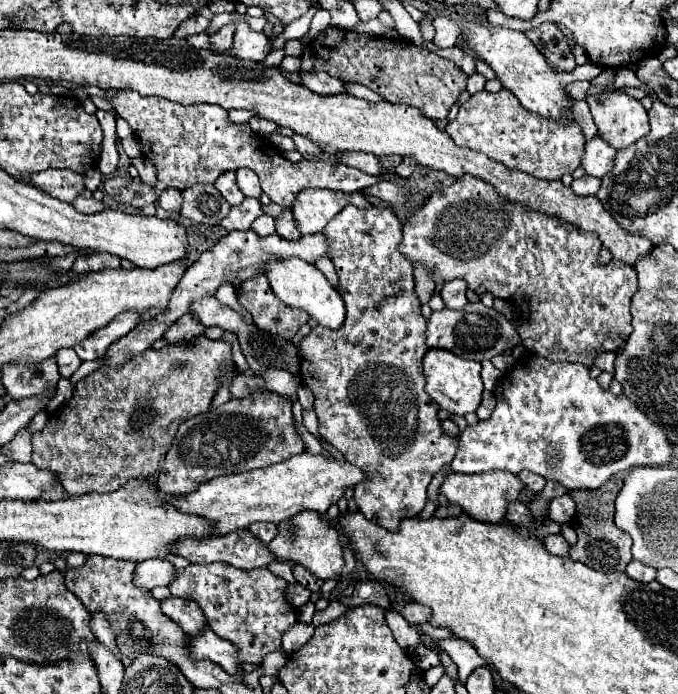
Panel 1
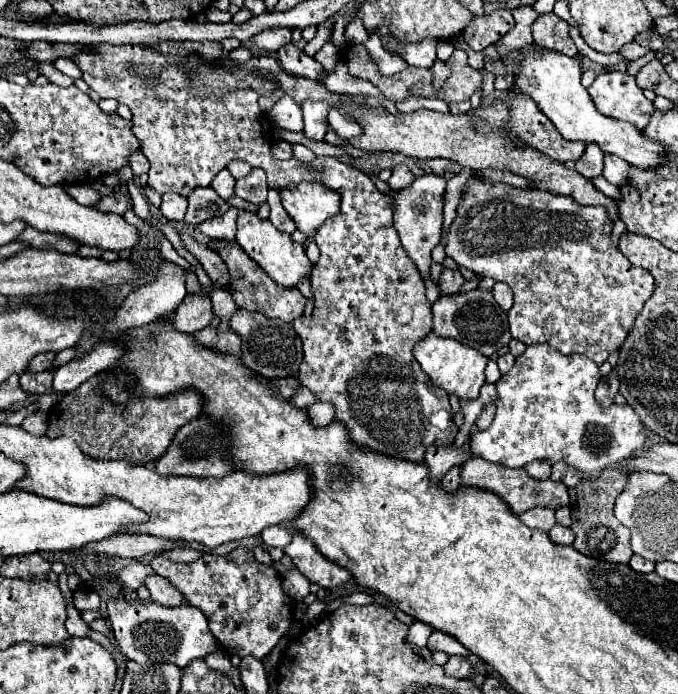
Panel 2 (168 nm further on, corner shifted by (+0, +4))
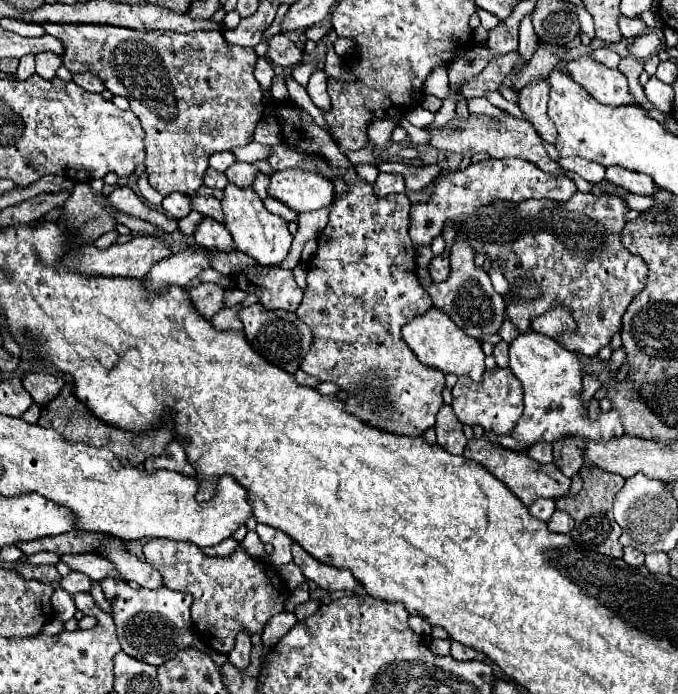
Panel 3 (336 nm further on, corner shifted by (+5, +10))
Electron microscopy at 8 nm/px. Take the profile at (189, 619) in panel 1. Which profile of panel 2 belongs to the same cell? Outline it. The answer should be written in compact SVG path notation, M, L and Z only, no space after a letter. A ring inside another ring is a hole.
M150 575L146 579L146 587L152 595L154 603L160 603L164 607L180 607L188 601L184 601L184 595L180 595L180 591L168 583L168 579L160 577L160 575Z

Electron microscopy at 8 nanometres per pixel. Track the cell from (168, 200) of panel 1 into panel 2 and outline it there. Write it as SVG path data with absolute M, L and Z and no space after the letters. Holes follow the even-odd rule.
M170 191L168 195L162 195L162 205L160 205L160 211L166 219L172 219L172 221L182 221L184 219L184 213L186 213L186 197L182 195L176 195L174 191Z

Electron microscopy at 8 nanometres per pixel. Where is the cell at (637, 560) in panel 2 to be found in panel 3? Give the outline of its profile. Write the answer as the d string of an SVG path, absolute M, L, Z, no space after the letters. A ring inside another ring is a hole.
M623 547L623 561L625 561L627 565L639 567L639 565L643 565L643 561L645 561L645 555L643 555L641 551L633 549L633 547Z

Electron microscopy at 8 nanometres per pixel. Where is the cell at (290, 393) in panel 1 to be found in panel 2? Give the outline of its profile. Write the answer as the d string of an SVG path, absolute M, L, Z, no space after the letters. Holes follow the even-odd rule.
M298 387L296 393L292 395L292 399L290 399L288 403L290 403L292 407L296 407L296 409L304 409L304 407L316 403L316 395L314 395L312 391L308 391L306 387Z

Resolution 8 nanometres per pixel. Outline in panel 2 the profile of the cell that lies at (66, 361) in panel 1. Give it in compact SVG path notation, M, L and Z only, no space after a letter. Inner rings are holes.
M50 351L50 353L40 353L36 355L30 365L28 365L28 371L44 371L44 369L52 369L54 367L54 359L56 359L56 353Z

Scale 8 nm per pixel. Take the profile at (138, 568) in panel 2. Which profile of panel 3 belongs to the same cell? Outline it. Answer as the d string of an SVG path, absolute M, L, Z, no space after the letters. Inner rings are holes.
M81 553L81 555L63 555L61 557L63 563L67 563L73 571L81 571L85 575L89 575L93 581L101 581L105 577L113 577L119 579L119 573L115 569L115 565L111 565L111 561L97 557L95 553Z

